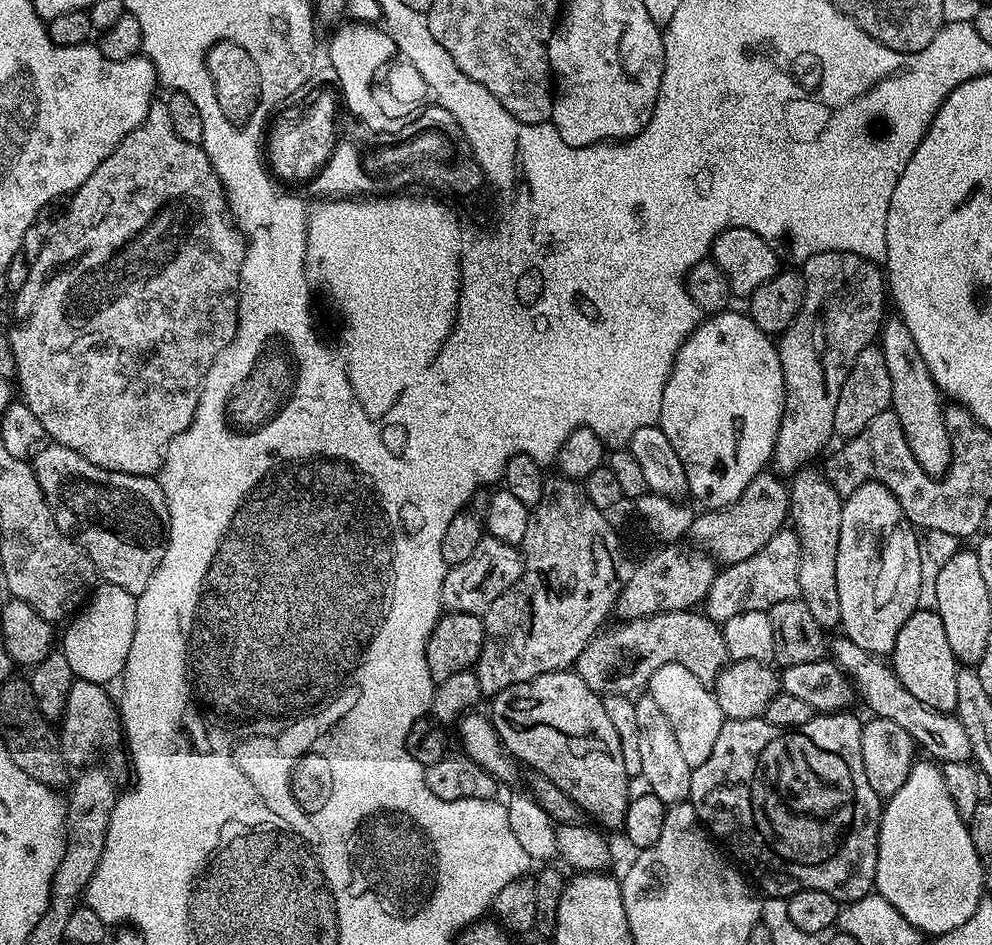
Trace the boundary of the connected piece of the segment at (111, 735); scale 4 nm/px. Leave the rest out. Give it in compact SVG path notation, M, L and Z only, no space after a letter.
M73 679L66 698L66 710L58 721L60 751L73 769L83 769L91 761L88 759L95 754L96 748L112 748L116 743L121 743L122 725L118 708L113 697L112 700L108 697L108 691L103 684Z

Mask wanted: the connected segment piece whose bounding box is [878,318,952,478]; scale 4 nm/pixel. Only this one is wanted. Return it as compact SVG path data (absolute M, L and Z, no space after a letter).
M885 319L878 337L878 347L886 358L886 370L890 370L890 410L905 432L910 454L914 454L918 466L926 474L935 478L943 477L949 471L952 456L952 438L944 420L946 408L944 404L940 405L942 393L936 387L922 354L918 354L918 346L914 346L914 338L910 338L910 330L906 330L903 320Z

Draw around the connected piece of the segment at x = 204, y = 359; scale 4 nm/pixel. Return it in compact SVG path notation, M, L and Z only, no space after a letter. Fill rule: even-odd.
M153 102L148 107L143 122L130 130L126 138L122 138L120 145L101 162L98 170L94 170L94 174L90 174L90 178L82 182L78 191L71 193L68 202L68 209L63 210L59 217L64 224L55 221L55 225L60 227L60 232L54 232L56 236L116 236L116 248L112 248L112 252L108 252L104 260L96 260L96 264L88 264L84 272L76 272L76 276L72 276L72 280L64 284L64 288L56 288L56 292L44 292L44 296L36 292L36 296L32 296L32 288L28 288L27 282L22 282L22 286L15 289L14 299L10 304L12 322L7 325L10 348L16 363L14 380L18 385L19 395L20 392L24 395L21 396L23 403L28 405L34 418L38 418L49 441L66 446L82 454L82 458L108 468L111 472L155 477L164 463L164 453L168 445L175 436L187 430L194 418L196 403L200 397L200 384L210 370L214 358L218 358L218 354L222 354L222 350L226 350L226 346L230 346L230 342L236 337L236 312L240 309L240 275L246 240L240 229L226 215L224 186L220 184L210 158L200 144L186 142L174 132L170 112L164 102ZM20 304L28 304L28 308L40 308L40 312L48 312L48 316L24 320Z

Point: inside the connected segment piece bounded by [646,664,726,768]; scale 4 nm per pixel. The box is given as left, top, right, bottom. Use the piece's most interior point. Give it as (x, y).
(690, 706)

